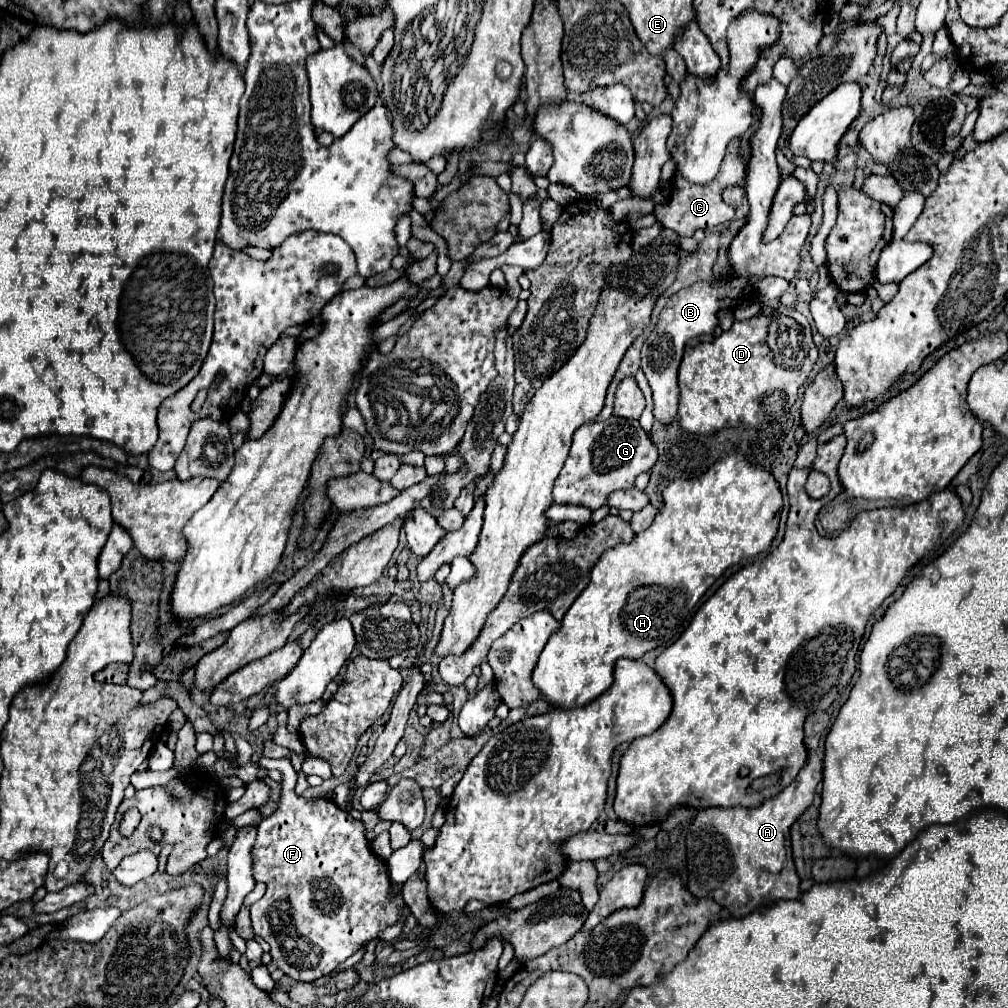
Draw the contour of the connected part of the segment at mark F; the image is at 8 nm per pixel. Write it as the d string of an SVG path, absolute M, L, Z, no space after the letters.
M263 757L259 765L265 769L277 769L283 775L281 781L281 797L277 809L261 819L257 825L257 839L251 851L253 857L253 877L267 885L265 895L251 905L251 921L255 935L263 937L271 945L271 963L281 969L287 977L295 981L315 981L319 977L329 975L335 967L339 967L347 957L351 957L361 945L375 939L379 931L395 925L399 917L405 915L405 933L409 933L417 919L405 907L403 897L389 897L389 875L385 863L371 851L363 831L363 823L353 819L349 813L341 811L335 801L321 799L305 799L293 793L297 775L295 769L289 767L289 759L267 759Z

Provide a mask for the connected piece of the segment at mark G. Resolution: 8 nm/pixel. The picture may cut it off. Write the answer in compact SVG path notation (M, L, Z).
M621 417L585 423L573 435L569 457L553 485L553 501L563 505L567 503L583 505L589 507L591 511L599 509L601 505L605 505L609 493L633 487L635 477L639 473L649 471L655 463L657 463L657 447L645 435L639 423L635 425L633 421Z

